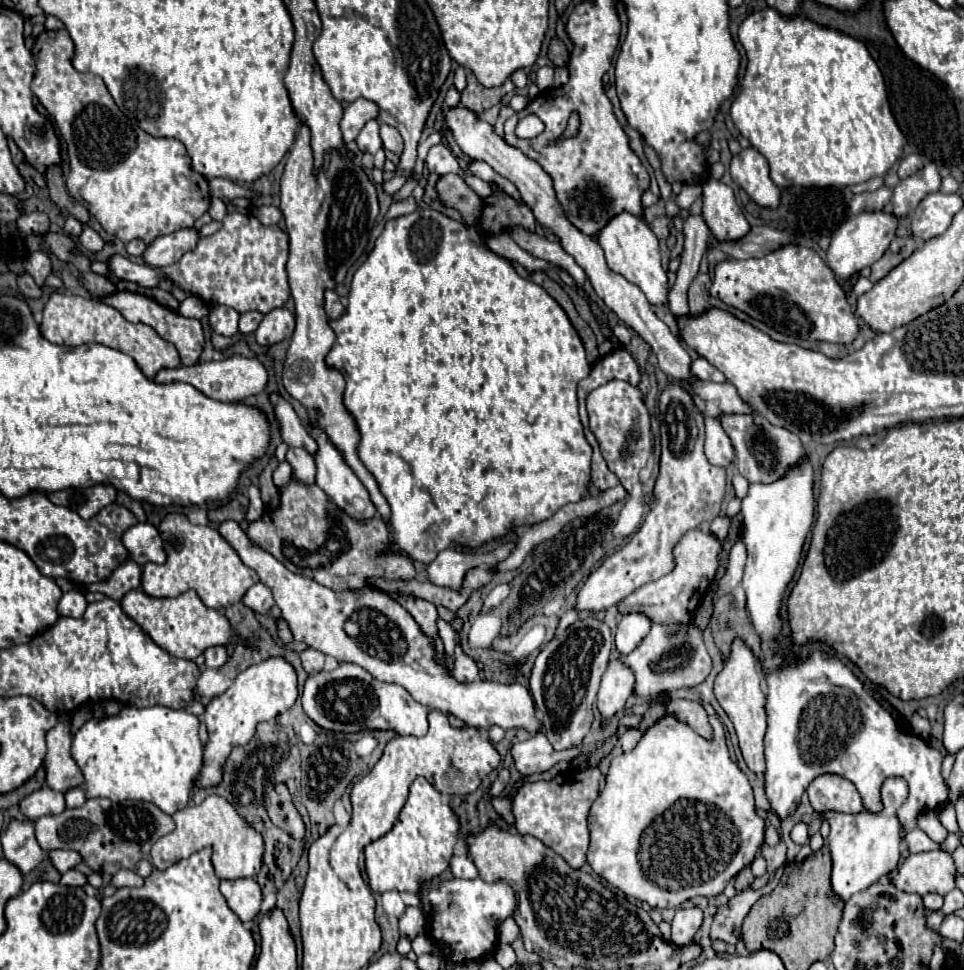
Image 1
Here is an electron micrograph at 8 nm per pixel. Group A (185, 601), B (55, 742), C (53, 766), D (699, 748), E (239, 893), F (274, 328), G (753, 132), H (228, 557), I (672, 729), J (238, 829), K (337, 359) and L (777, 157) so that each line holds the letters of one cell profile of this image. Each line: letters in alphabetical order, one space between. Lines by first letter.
A
B C
D I
E
F
G L
H
J
K

